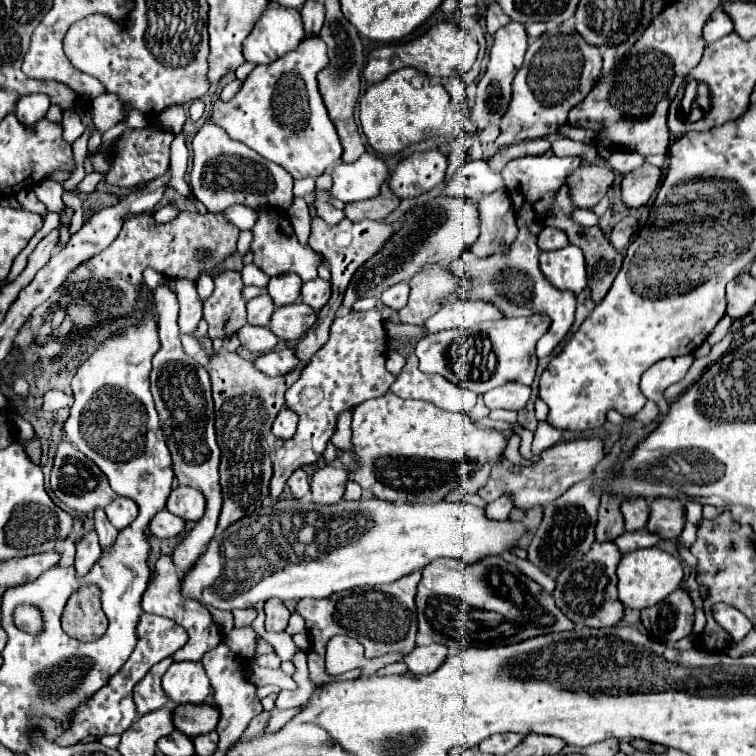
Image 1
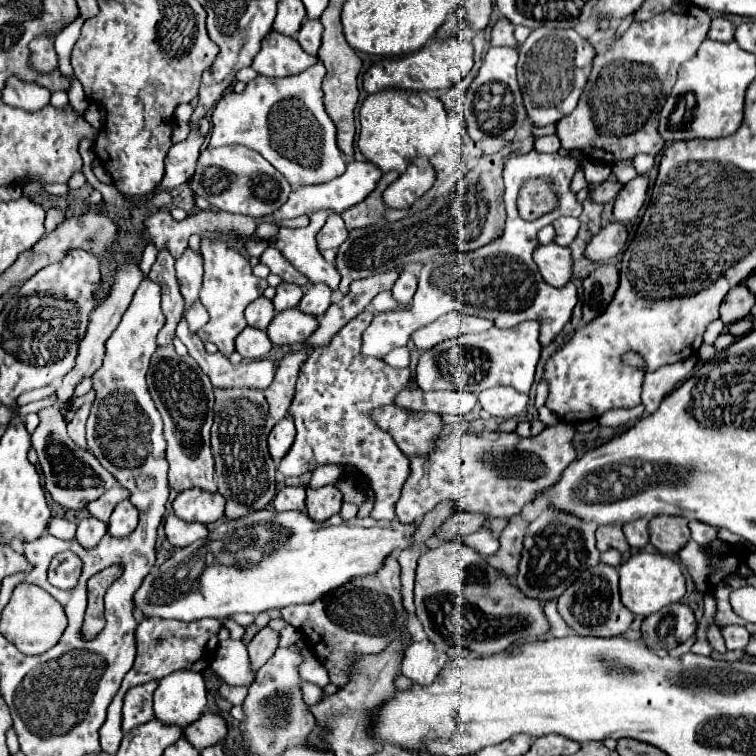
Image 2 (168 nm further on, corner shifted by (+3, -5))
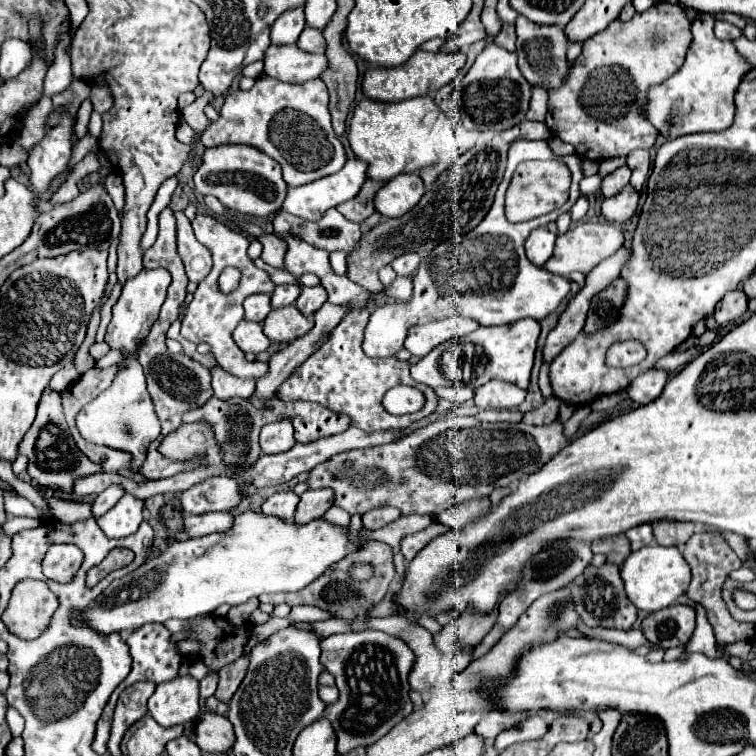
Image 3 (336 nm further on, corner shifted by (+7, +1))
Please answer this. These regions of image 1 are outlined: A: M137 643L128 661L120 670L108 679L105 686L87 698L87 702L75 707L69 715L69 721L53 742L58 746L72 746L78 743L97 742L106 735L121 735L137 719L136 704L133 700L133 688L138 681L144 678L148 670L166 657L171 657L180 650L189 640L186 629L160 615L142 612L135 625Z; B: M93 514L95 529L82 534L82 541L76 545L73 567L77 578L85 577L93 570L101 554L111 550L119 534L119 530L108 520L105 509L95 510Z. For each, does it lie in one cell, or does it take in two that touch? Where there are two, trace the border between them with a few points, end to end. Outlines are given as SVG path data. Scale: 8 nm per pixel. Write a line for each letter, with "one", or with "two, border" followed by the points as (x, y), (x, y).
A: one
B: two, border (95, 529), (98, 545), (103, 552)

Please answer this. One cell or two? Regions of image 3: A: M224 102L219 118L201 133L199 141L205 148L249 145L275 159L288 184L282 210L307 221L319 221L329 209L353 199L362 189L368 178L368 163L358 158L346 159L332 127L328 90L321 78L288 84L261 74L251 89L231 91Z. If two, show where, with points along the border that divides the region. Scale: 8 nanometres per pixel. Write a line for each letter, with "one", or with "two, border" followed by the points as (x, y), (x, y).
A: two, border (347, 160), (340, 169), (332, 174), (299, 186), (288, 187)

